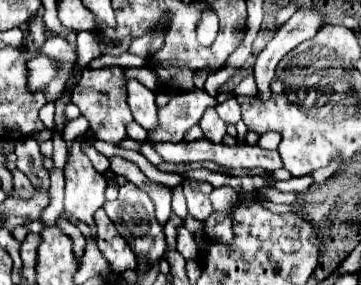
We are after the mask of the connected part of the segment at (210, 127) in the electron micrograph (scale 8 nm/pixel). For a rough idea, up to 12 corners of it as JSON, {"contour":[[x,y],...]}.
{"contour":[[210,107],[200,119],[204,137],[222,143],[226,123]]}

